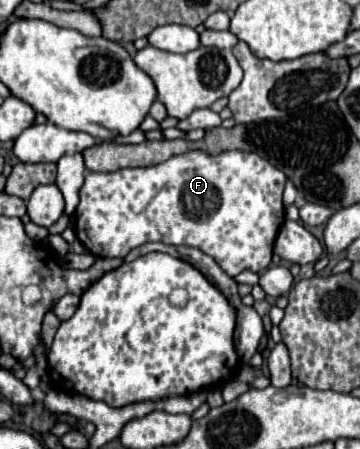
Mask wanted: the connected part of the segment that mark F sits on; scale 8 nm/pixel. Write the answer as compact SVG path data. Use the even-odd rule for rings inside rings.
M188 151L152 167L120 169L114 173L88 171L80 189L74 231L82 245L96 257L124 259L132 249L150 241L160 241L168 245L200 247L204 253L212 255L230 277L246 269L260 273L272 263L274 239L284 223L284 183L286 175L282 171L272 167L264 157L244 151L224 151L220 155Z

